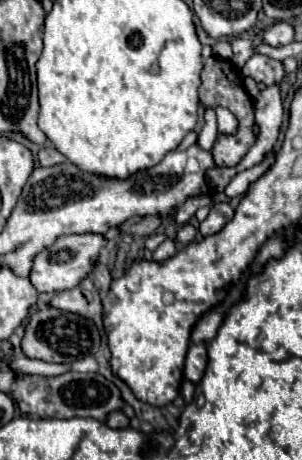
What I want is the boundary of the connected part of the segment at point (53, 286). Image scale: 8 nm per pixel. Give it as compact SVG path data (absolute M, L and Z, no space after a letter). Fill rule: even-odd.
M71 234L61 236L55 240L53 248L47 248L45 252L37 254L37 260L33 264L33 272L29 280L39 292L61 292L75 288L83 278L89 276L93 266L97 264L101 250L107 246L107 238L103 234Z

